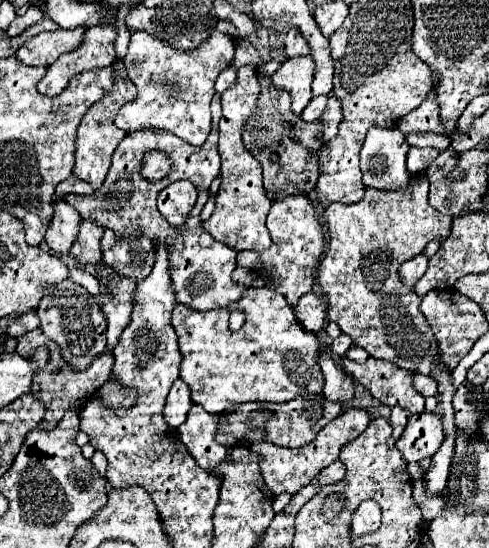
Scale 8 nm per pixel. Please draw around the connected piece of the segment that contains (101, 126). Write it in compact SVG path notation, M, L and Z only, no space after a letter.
M115 61L117 67L117 81L113 85L113 89L105 95L105 99L97 101L81 119L79 127L77 127L77 139L75 139L75 167L73 167L73 175L77 175L79 179L87 181L93 189L99 189L101 183L105 181L105 175L111 167L111 155L117 149L117 145L121 143L121 139L127 135L125 131L121 131L119 127L115 127L115 115L117 111L125 105L131 103L137 97L137 89L133 87L133 83L127 79L123 61Z

